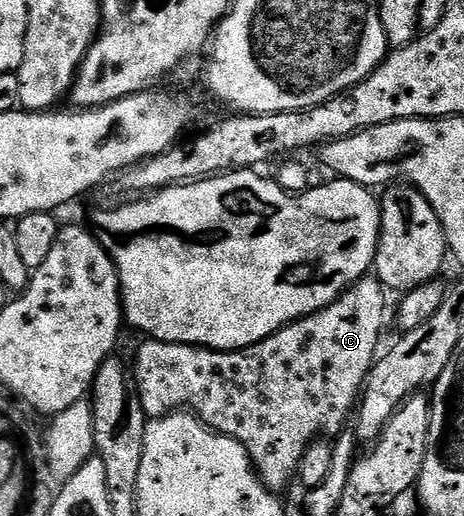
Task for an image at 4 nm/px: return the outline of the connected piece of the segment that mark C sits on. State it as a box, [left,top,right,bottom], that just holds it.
[134,278,386,490]

